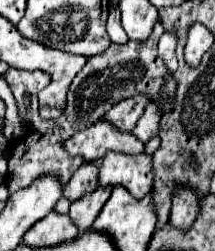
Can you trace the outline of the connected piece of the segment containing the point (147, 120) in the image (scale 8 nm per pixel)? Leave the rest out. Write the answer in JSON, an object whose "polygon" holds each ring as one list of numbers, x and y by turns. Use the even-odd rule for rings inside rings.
{"polygon":[[152,103,150,107,146,107,146,113,138,119,136,129,132,133,138,135,138,139,146,143,150,137,154,137,158,133,158,121,160,121,160,117,156,113,156,105]]}

